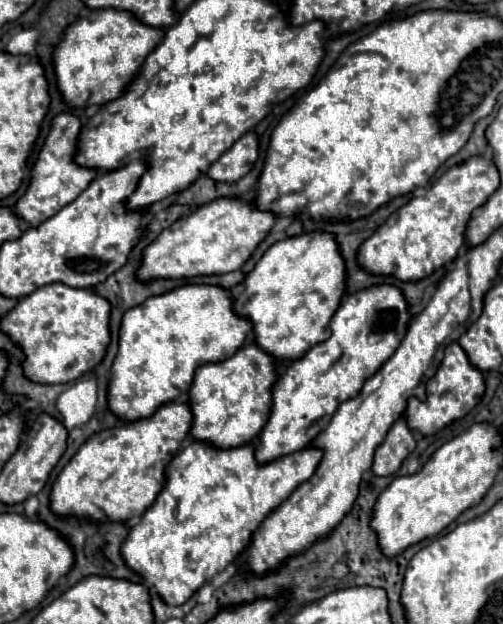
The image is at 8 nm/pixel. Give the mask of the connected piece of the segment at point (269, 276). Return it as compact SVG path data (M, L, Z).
M307 233L271 245L247 273L233 311L253 325L253 343L275 361L295 361L329 335L327 325L345 291L345 263L329 233Z

